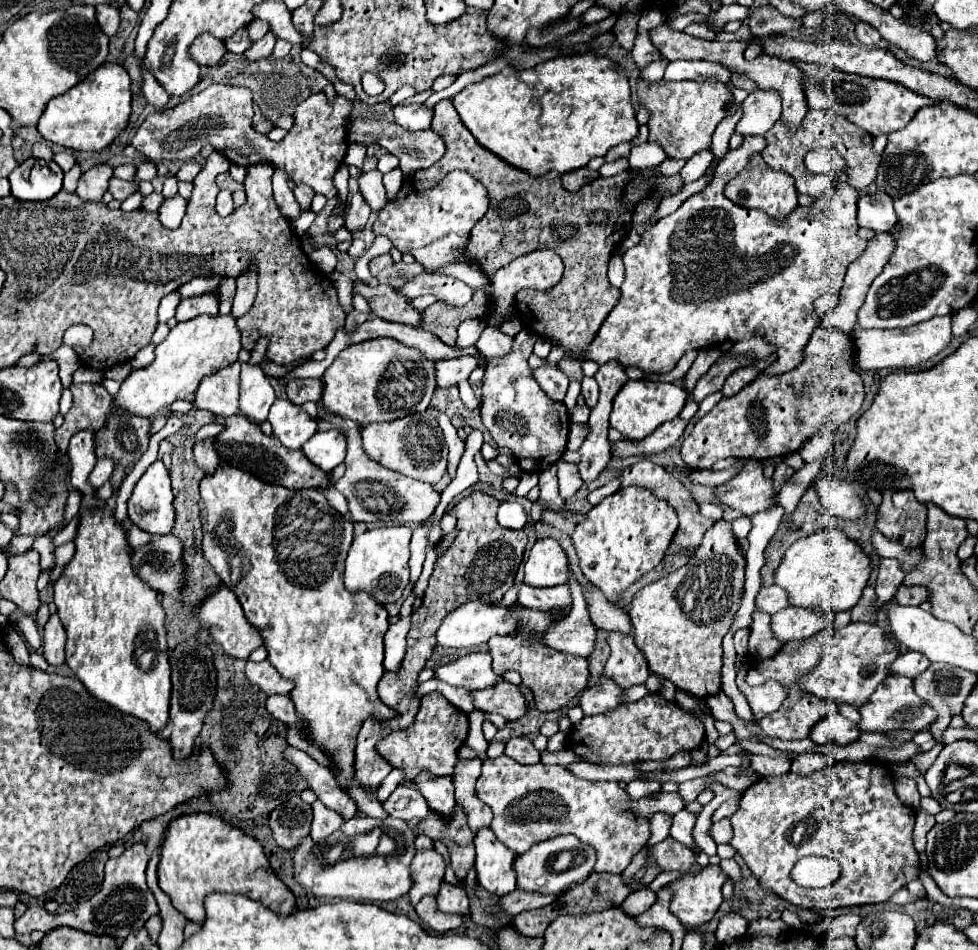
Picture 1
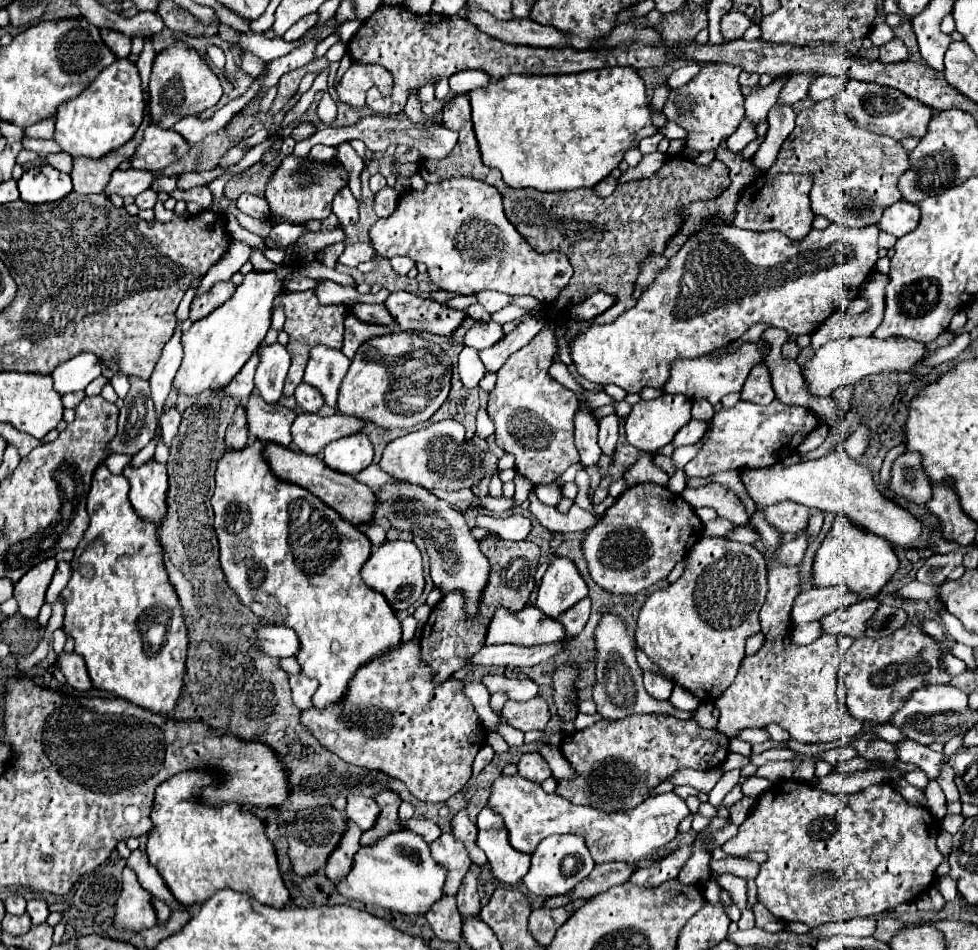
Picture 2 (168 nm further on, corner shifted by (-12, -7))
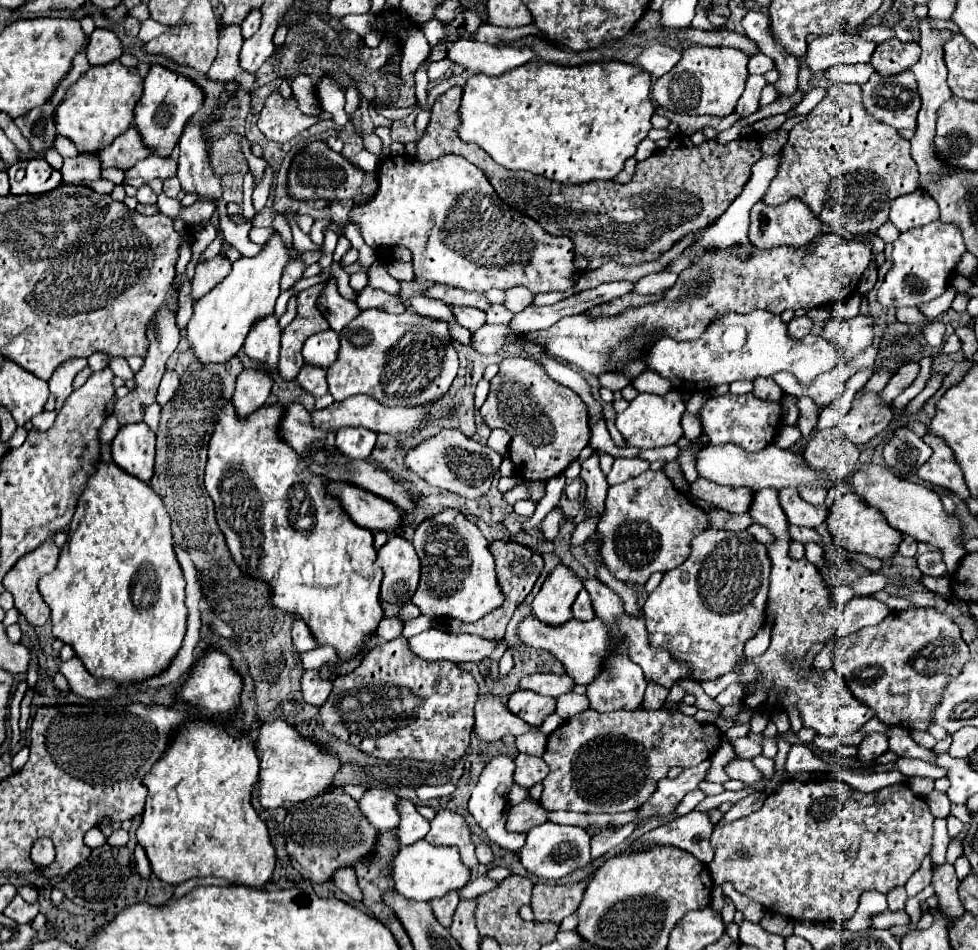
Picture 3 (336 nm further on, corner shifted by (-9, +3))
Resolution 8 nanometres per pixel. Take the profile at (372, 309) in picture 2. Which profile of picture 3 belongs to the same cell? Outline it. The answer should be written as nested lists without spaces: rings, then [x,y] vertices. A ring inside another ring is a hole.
[[[366,286],[360,290],[356,304],[360,310],[368,310],[368,308],[378,308],[378,310],[386,310],[386,312],[404,312],[406,310],[404,304],[396,296],[390,296],[384,290],[378,290],[372,286]]]

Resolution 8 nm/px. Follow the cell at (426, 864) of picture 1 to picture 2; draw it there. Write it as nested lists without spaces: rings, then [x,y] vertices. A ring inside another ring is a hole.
[[[451,832],[441,834],[431,844],[431,858],[439,866],[445,866],[445,870],[447,870],[447,880],[445,880],[443,894],[445,896],[455,896],[463,876],[467,874],[467,870],[471,866],[471,860],[469,860],[469,854],[467,854],[463,842],[455,840]]]

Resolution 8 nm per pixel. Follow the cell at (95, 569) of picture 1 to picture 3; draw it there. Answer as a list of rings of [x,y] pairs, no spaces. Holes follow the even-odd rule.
[[[98,462],[94,476],[90,476],[84,492],[78,498],[76,504],[76,512],[68,530],[68,540],[60,552],[58,564],[54,568],[54,572],[42,576],[42,580],[38,582],[38,590],[44,598],[44,602],[48,604],[50,612],[52,612],[52,634],[54,638],[62,640],[64,644],[70,644],[76,652],[76,656],[82,660],[82,664],[86,666],[86,670],[96,676],[96,678],[112,678],[116,680],[120,686],[128,686],[132,682],[142,682],[146,678],[152,678],[156,674],[160,674],[162,670],[168,668],[170,660],[176,656],[176,652],[180,650],[182,638],[186,634],[186,604],[184,604],[184,574],[182,568],[176,560],[174,554],[174,546],[172,546],[172,532],[170,532],[170,516],[162,504],[162,498],[146,484],[140,482],[138,478],[126,474],[122,468],[118,468],[114,462]]]

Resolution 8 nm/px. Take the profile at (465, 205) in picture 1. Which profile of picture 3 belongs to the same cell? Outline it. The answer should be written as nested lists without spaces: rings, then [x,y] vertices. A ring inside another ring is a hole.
[[[386,156],[386,158],[380,158],[380,164],[378,164],[378,190],[376,194],[366,202],[366,204],[360,204],[360,206],[354,206],[348,214],[348,222],[354,222],[358,228],[360,228],[360,234],[364,238],[364,242],[370,246],[370,248],[378,248],[378,246],[404,246],[412,252],[412,264],[414,264],[414,274],[418,278],[424,278],[428,282],[434,282],[434,284],[450,284],[450,286],[456,286],[456,288],[464,288],[464,290],[472,290],[472,292],[486,292],[490,288],[500,288],[500,290],[506,290],[506,288],[514,288],[514,286],[526,286],[528,290],[532,290],[534,294],[538,292],[552,292],[552,290],[566,290],[570,286],[576,284],[578,280],[578,274],[576,274],[576,268],[574,268],[574,244],[570,238],[566,236],[552,236],[548,234],[536,220],[530,220],[528,216],[520,214],[518,210],[506,206],[494,192],[494,188],[490,186],[490,182],[486,180],[484,172],[480,168],[476,168],[474,164],[470,164],[468,160],[464,160],[462,156],[442,156],[438,160],[432,160],[428,164],[422,164],[418,160],[414,160],[412,156]]]

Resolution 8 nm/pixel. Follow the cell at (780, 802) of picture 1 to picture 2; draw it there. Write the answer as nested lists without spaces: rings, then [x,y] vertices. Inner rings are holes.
[[[785,780],[777,782],[771,790],[759,796],[757,806],[739,826],[737,836],[725,842],[723,850],[731,856],[765,852],[767,860],[761,864],[757,876],[759,900],[779,920],[805,922],[807,926],[815,928],[823,922],[883,914],[903,902],[915,900],[921,892],[931,888],[935,880],[935,868],[943,862],[943,856],[935,846],[937,834],[937,818],[933,818],[927,808],[909,806],[891,786],[891,782],[873,784],[857,794],[831,794],[817,790],[807,782]],[[811,870],[835,872],[839,876],[837,886],[827,890],[809,888],[807,878],[811,876]]]

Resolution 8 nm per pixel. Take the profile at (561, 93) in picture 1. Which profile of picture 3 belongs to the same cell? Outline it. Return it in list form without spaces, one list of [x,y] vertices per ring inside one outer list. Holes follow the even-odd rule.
[[[616,60],[582,66],[524,64],[500,76],[474,74],[464,86],[462,104],[458,108],[458,136],[464,142],[478,144],[508,170],[528,170],[564,184],[612,180],[624,168],[624,162],[634,156],[638,144],[652,128],[650,116],[654,114],[654,106],[650,86],[650,74]]]

